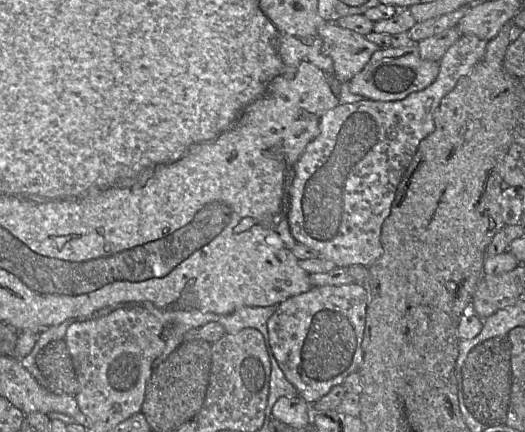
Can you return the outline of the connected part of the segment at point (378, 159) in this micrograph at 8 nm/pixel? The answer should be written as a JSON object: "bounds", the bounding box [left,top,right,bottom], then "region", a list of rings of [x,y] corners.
{"bounds":[287,35,488,268],"region":[[[474,35],[461,36],[438,61],[439,72],[435,80],[425,89],[409,94],[402,100],[397,101],[374,101],[363,99],[355,103],[340,103],[336,107],[328,110],[319,123],[319,134],[306,147],[305,151],[295,164],[288,188],[288,211],[287,220],[291,234],[295,241],[316,251],[321,259],[333,262],[337,268],[361,265],[369,267],[383,253],[380,241],[381,228],[384,220],[389,216],[391,207],[395,199],[396,190],[402,180],[404,173],[409,167],[420,142],[435,130],[434,112],[441,100],[457,84],[460,78],[467,75],[478,63],[483,61],[488,41],[481,40]]]}

